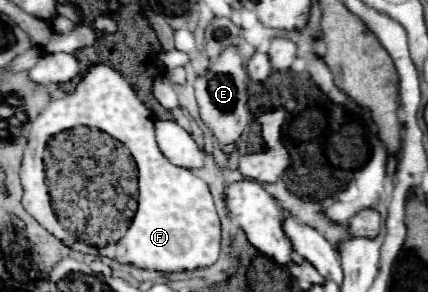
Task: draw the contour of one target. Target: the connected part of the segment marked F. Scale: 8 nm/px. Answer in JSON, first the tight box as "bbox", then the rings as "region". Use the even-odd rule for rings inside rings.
{"bbox":[21,65,221,271],"region":[[[93,65],[89,73],[81,79],[73,93],[57,93],[53,99],[33,121],[29,143],[23,155],[21,165],[21,183],[25,189],[23,205],[25,209],[59,241],[77,249],[81,253],[105,255],[117,259],[119,263],[131,263],[141,269],[155,269],[155,271],[187,271],[209,267],[219,257],[219,241],[221,241],[221,223],[215,211],[213,197],[209,187],[203,179],[195,177],[189,169],[173,165],[157,147],[155,141],[155,117],[153,113],[139,101],[131,85],[109,65]],[[77,125],[97,127],[111,137],[119,139],[133,155],[137,169],[139,169],[139,209],[133,217],[133,223],[125,237],[121,237],[115,245],[105,245],[101,249],[85,245],[71,237],[51,207],[49,189],[45,183],[45,169],[43,169],[43,149],[49,137],[73,129]]]}

